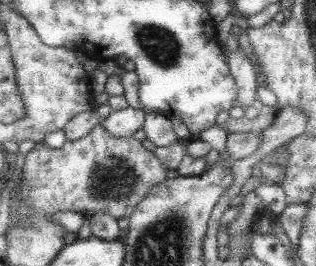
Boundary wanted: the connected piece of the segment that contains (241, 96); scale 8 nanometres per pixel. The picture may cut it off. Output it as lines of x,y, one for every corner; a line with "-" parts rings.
240,46
228,56
228,68
236,86
236,101
238,106
253,106
255,99
256,72
252,59
246,58

